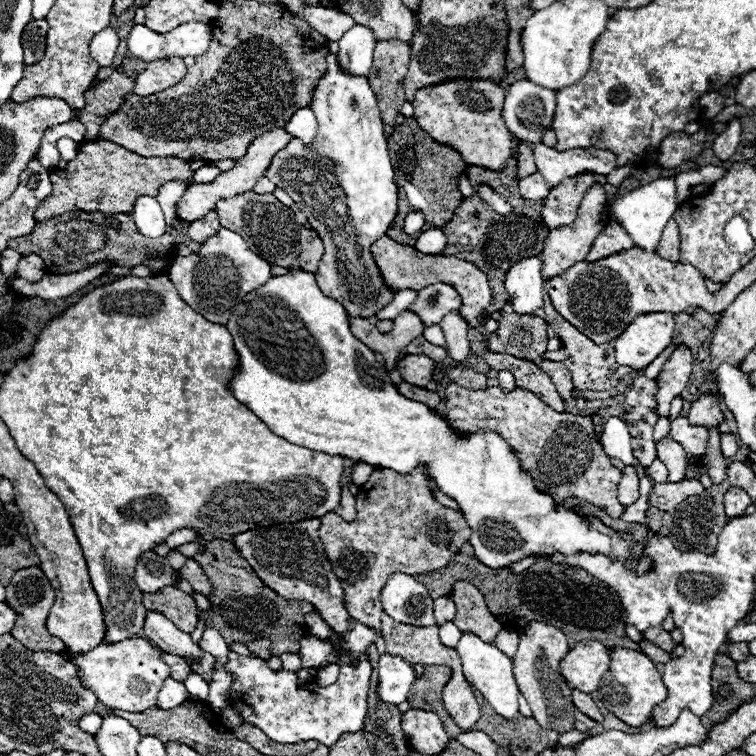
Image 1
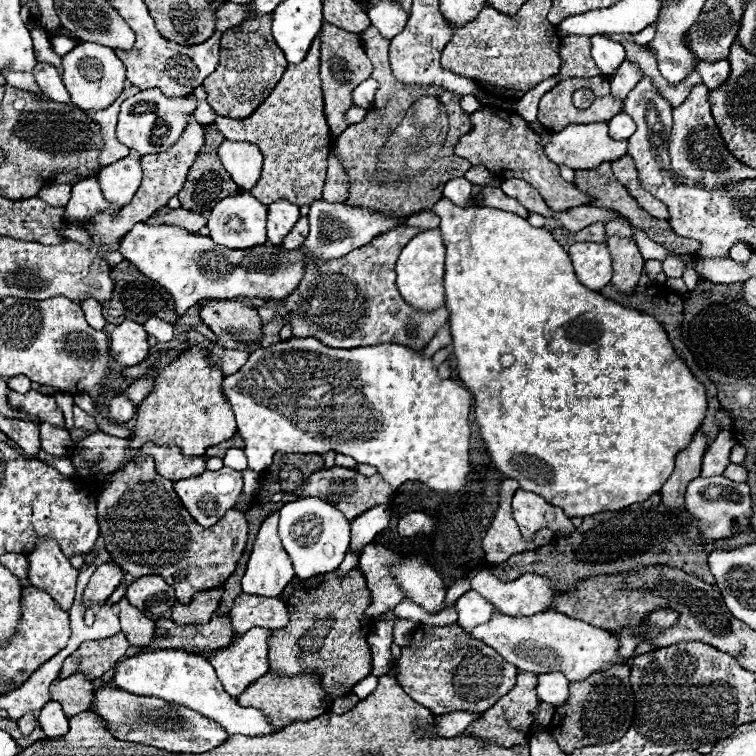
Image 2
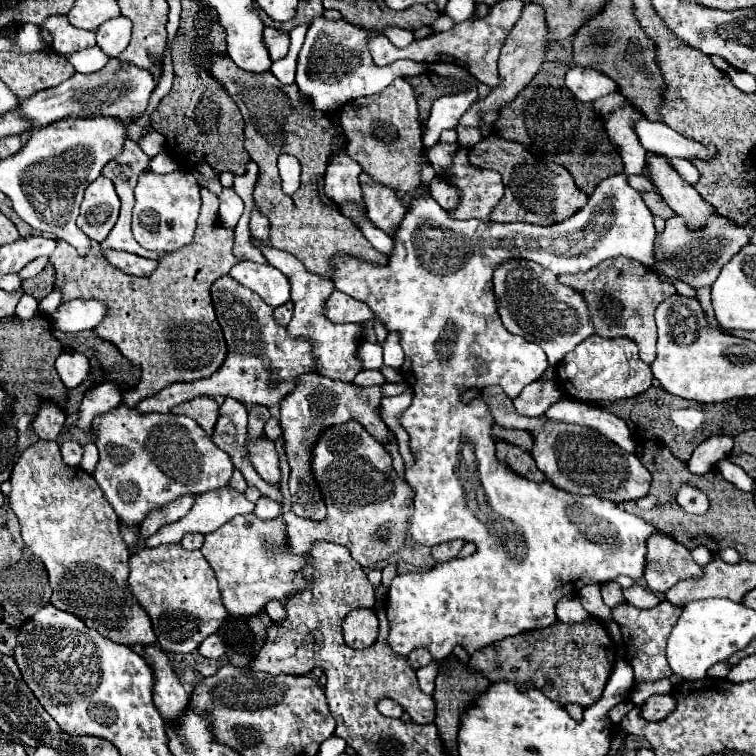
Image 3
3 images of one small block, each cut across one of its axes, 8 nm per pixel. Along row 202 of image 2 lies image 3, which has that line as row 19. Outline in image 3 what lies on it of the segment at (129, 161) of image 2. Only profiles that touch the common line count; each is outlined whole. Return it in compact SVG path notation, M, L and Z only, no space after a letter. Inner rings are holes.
M124 16L106 20L96 28L96 44L106 56L120 56L130 42L132 22Z

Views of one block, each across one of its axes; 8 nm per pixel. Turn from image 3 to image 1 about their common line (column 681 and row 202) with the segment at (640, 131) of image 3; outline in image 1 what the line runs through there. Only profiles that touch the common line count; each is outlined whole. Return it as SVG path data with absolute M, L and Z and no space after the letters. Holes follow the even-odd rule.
M138 196L134 202L132 218L138 224L138 230L148 238L158 238L166 232L164 214L154 196Z

